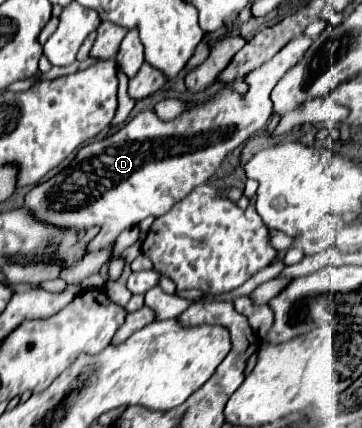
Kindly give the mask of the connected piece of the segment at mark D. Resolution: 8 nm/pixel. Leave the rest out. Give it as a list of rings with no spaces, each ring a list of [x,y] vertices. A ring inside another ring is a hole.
[[[299,35],[269,63],[253,69],[247,75],[247,95],[221,89],[209,103],[187,109],[173,121],[161,121],[153,111],[139,113],[115,135],[79,149],[67,169],[27,193],[25,207],[41,215],[47,223],[57,223],[57,227],[81,227],[81,231],[85,231],[85,227],[99,225],[101,231],[93,243],[89,243],[89,251],[113,245],[125,227],[141,223],[151,215],[165,215],[175,203],[185,199],[193,187],[203,185],[217,171],[227,153],[265,127],[271,115],[269,93],[285,71],[299,63],[309,45],[311,39]]]

